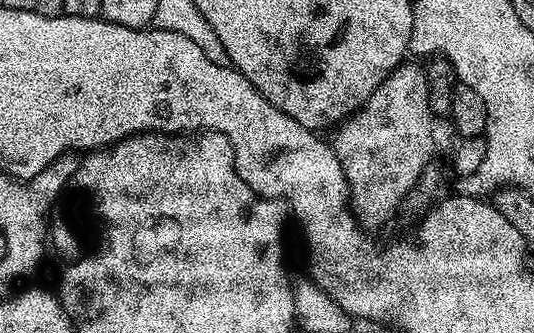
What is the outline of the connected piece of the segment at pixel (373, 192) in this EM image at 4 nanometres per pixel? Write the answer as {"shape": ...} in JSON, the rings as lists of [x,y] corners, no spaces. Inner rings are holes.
{"shape":[[[404,60],[401,65],[397,67],[394,72],[386,78],[381,85],[379,85],[373,92],[373,96],[369,96],[369,100],[365,100],[365,104],[359,107],[350,118],[344,118],[339,123],[337,129],[334,131],[333,145],[335,148],[335,155],[341,164],[341,168],[345,172],[345,180],[347,181],[347,192],[349,195],[349,205],[358,221],[364,227],[372,228],[371,226],[379,226],[392,213],[393,215],[398,211],[402,204],[402,198],[417,183],[417,176],[421,176],[421,172],[433,160],[431,154],[435,150],[435,123],[436,119],[433,117],[429,106],[429,85],[426,84],[426,72],[422,65],[411,62],[415,60]]]}

